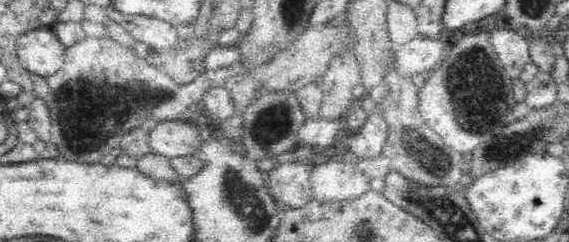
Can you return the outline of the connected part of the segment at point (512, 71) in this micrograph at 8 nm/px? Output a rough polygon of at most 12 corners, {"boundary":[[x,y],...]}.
{"boundary":[[514,26],[494,31],[492,42],[511,78],[531,63],[530,40]]}

